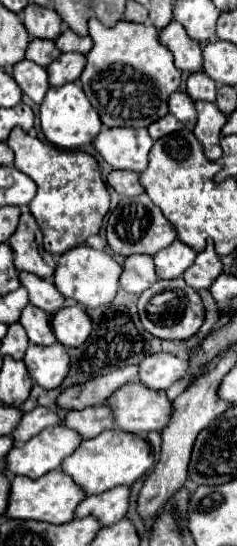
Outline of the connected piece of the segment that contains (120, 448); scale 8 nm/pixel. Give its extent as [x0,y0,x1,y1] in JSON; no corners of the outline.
[60,429,154,495]

